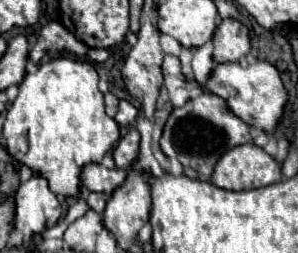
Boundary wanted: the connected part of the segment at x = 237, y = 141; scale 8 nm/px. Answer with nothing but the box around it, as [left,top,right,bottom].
[160,93,250,177]

